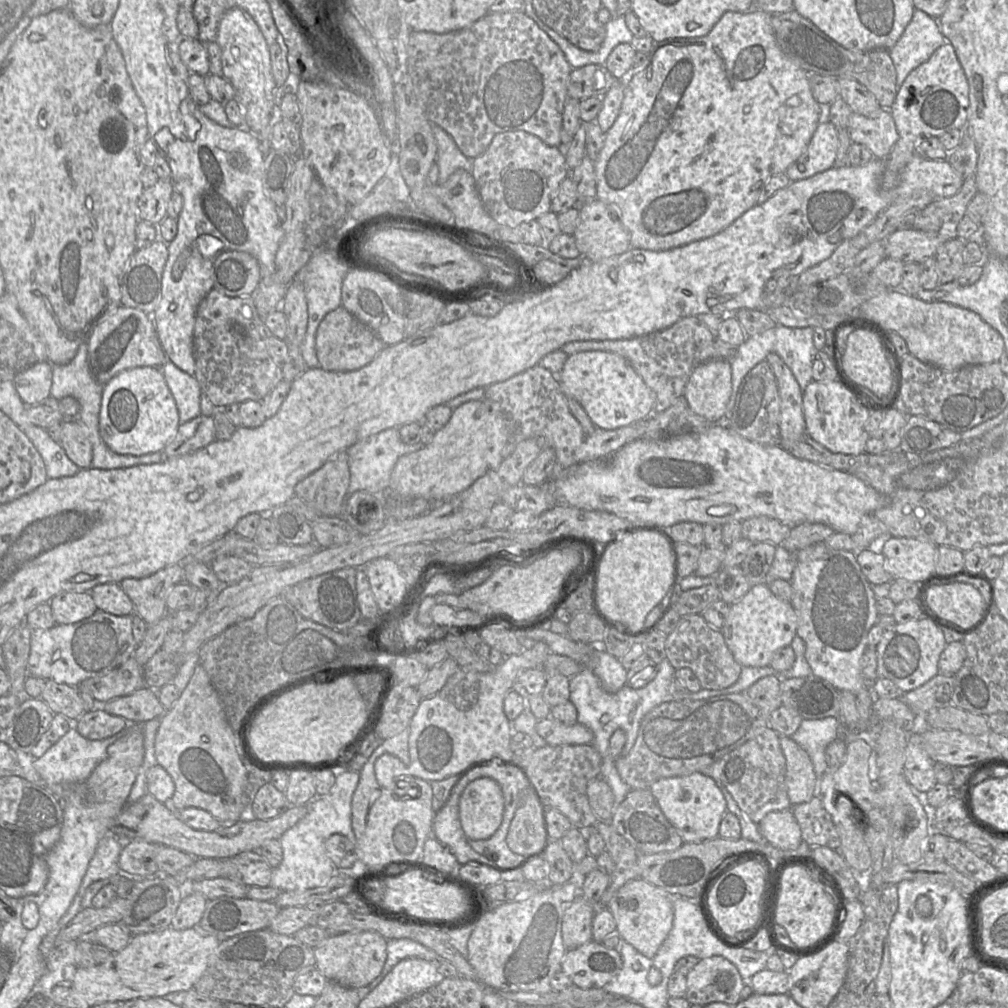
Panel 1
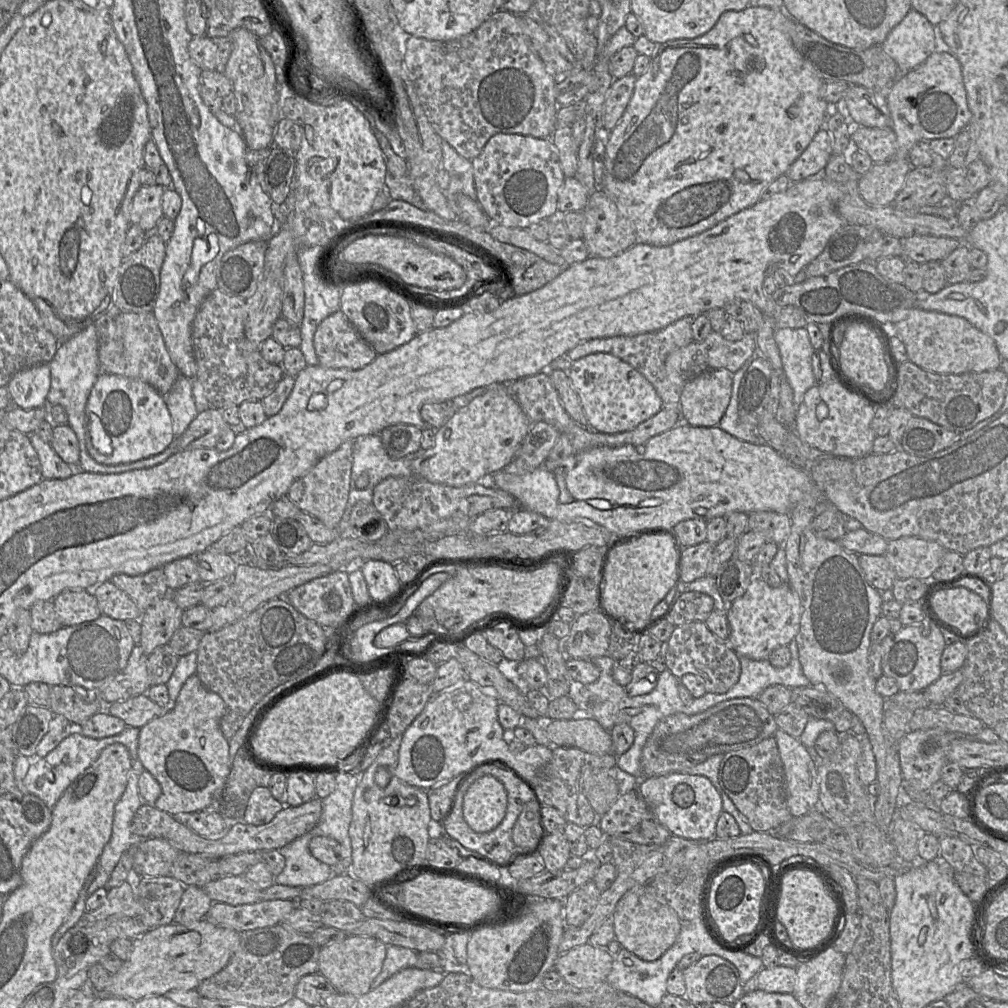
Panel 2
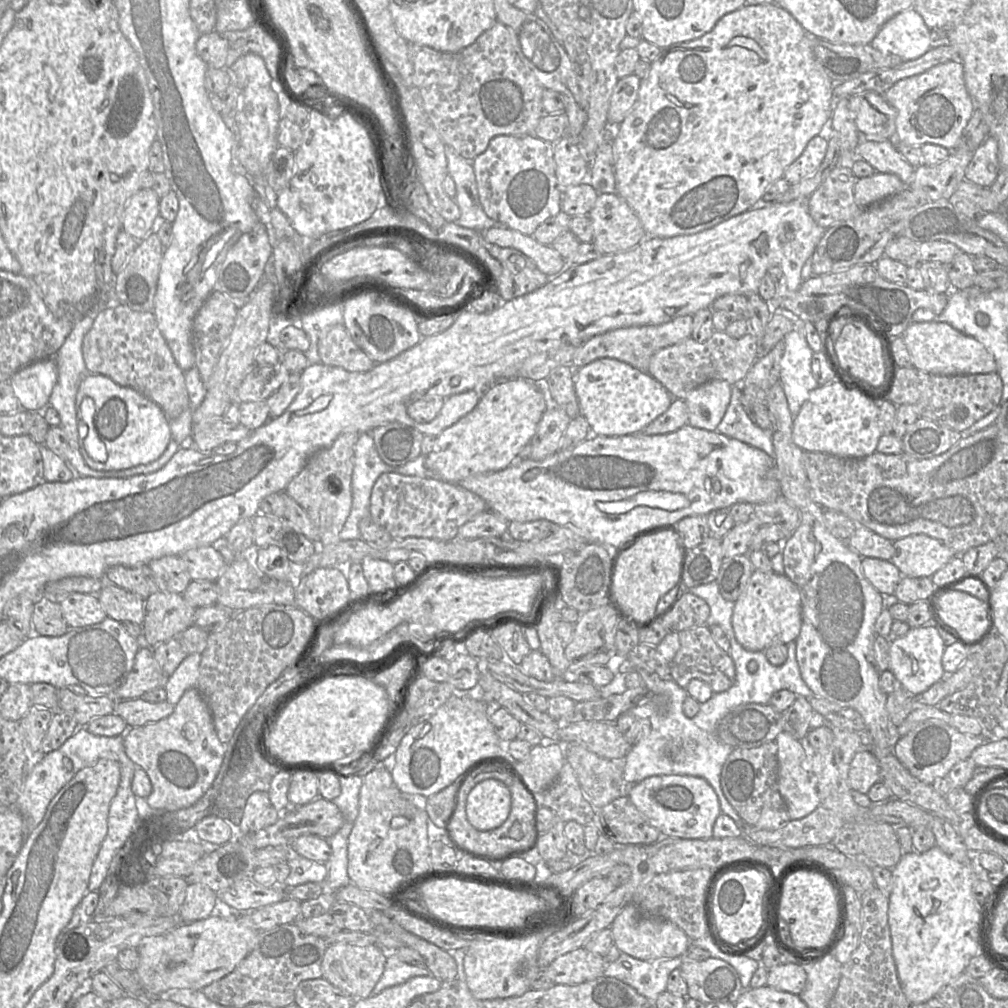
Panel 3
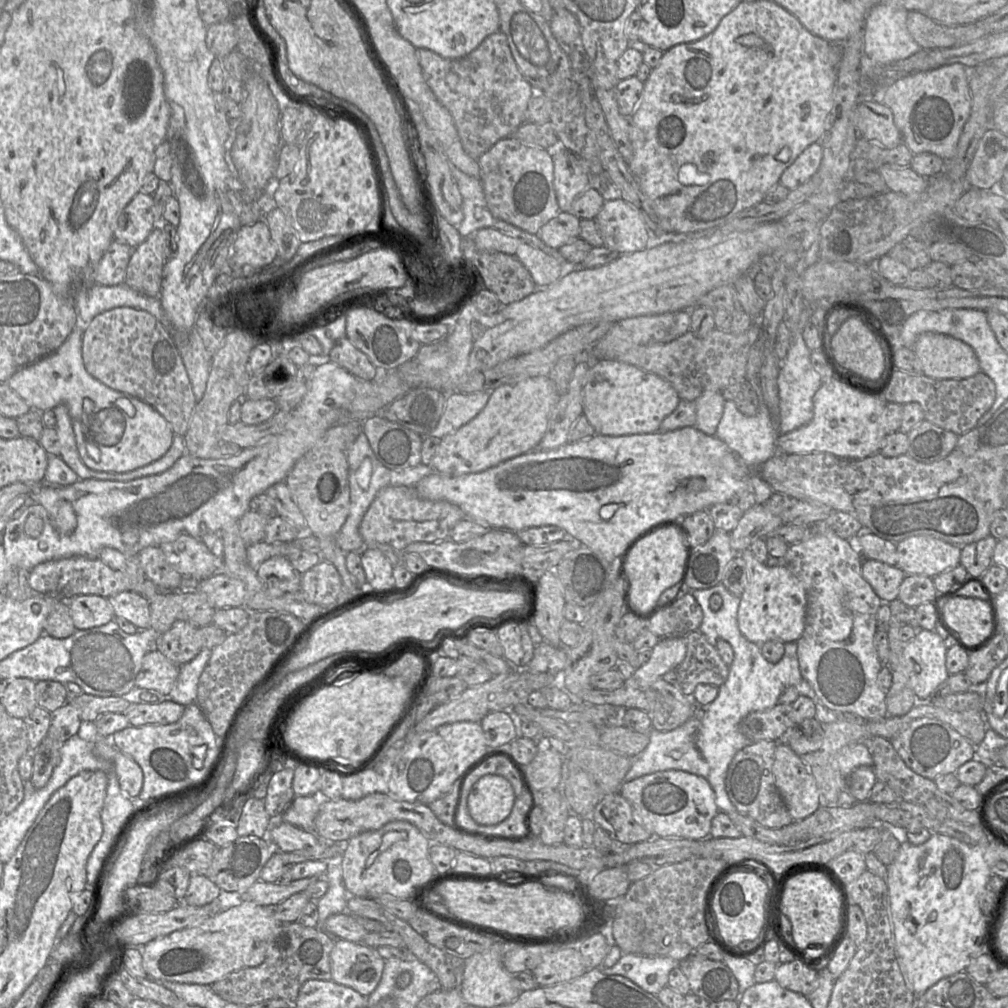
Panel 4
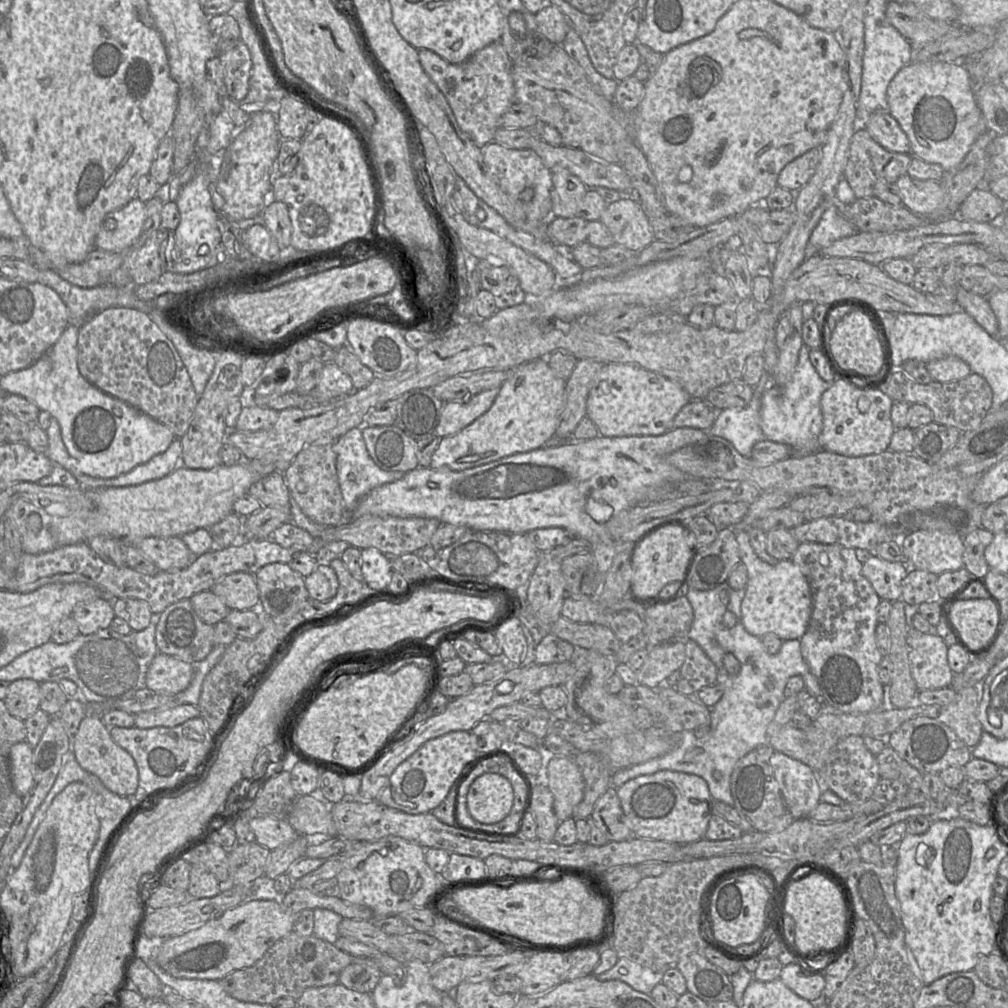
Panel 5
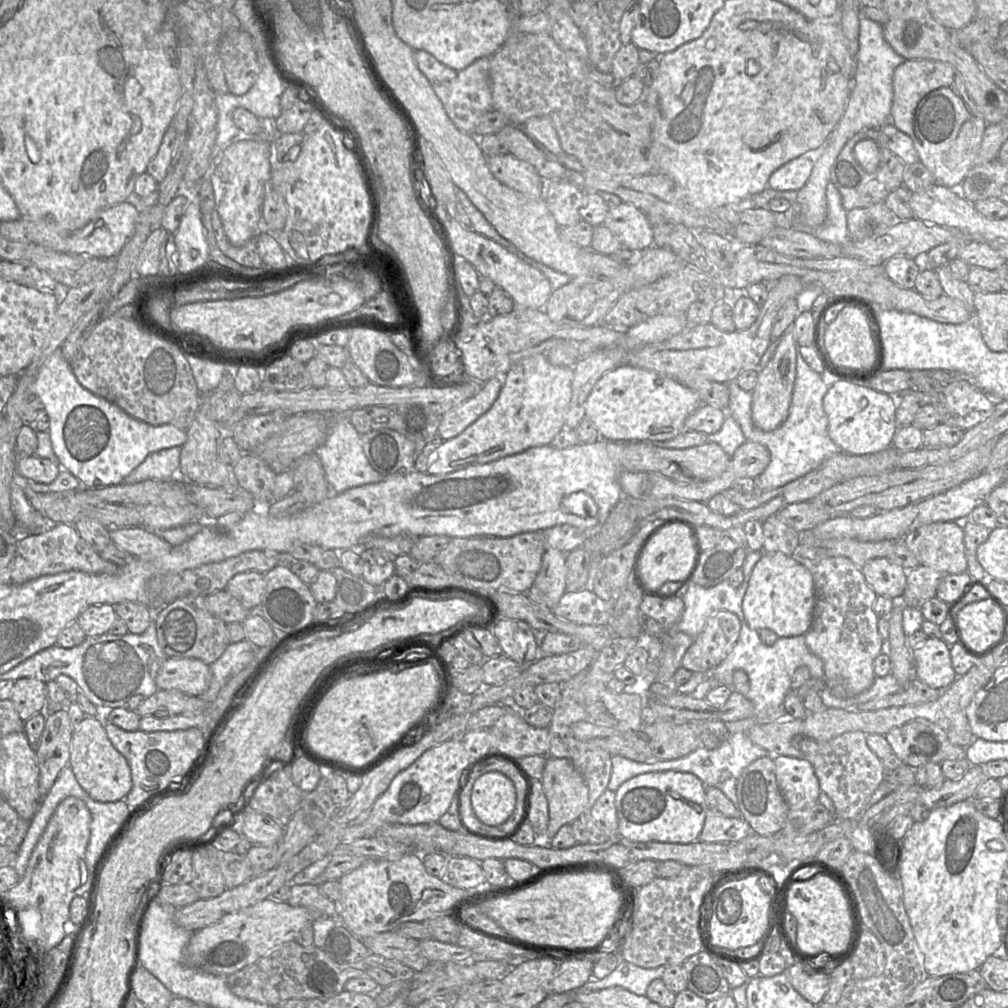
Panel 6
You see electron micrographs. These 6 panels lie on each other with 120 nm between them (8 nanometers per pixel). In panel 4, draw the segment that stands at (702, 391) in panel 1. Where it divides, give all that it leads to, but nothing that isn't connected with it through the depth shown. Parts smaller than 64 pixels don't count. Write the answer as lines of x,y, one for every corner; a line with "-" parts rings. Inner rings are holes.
721,391
703,393
694,401
697,413
695,427
714,436
724,412
725,402

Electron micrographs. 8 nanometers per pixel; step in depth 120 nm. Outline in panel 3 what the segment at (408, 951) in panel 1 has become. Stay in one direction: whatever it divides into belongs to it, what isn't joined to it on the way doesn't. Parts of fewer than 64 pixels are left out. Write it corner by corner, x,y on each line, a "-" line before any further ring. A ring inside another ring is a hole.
387,952
384,971
372,989
370,996
375,996
388,987
402,984
412,977
430,975
431,973
426,967
405,963
395,953

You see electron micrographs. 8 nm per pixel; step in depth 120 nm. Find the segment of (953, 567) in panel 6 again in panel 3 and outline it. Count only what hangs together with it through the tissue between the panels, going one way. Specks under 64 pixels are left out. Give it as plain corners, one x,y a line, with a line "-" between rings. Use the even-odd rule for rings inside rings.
913,534
893,541
894,554
890,561
902,576
929,577
944,567
953,557
960,556
935,538

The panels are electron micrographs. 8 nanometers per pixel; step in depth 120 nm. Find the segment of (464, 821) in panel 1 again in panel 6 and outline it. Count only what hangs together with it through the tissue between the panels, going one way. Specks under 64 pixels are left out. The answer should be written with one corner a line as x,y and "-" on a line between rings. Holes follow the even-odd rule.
488,772
472,786
470,801
473,813
483,824
497,826
512,813
516,787
502,772

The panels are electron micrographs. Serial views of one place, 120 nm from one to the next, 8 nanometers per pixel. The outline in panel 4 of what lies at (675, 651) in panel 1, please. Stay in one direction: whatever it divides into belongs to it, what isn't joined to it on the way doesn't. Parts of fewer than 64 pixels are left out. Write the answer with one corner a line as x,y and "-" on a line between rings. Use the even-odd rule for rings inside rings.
699,630
685,638
687,652
675,669
678,688
684,695
692,697
699,684
720,687
728,678
729,666
722,660
716,646
711,645

